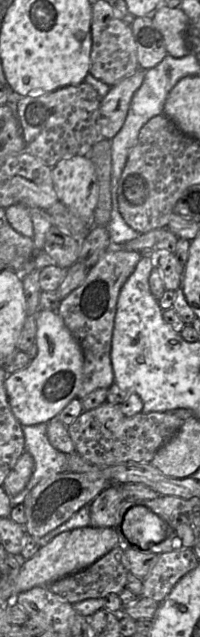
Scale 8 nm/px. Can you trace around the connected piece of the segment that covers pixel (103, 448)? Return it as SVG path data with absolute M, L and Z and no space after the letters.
M105 402L83 411L67 426L75 451L96 466L112 466L124 462L150 463L155 453L179 430L183 421L169 412L137 413L125 416L118 404Z

